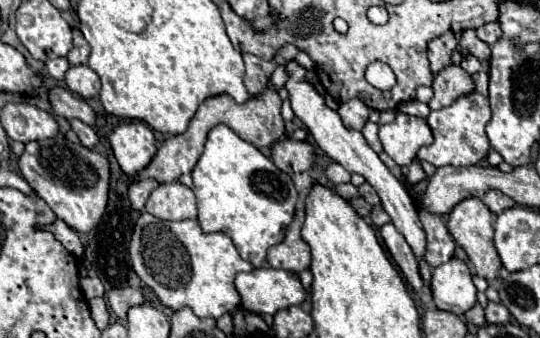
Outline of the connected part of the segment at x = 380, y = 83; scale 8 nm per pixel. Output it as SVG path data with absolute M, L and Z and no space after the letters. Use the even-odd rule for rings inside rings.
M370 63L366 69L366 81L376 89L386 91L386 89L392 89L392 85L396 83L396 77L388 65L386 69L382 69L380 63Z

